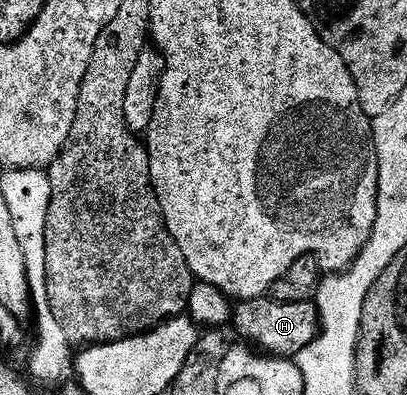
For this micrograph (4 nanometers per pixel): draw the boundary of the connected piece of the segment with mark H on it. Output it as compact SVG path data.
M271 296L246 298L236 303L231 322L233 326L237 325L246 343L260 348L266 355L279 358L292 359L321 333L321 313L317 311L316 301L287 304Z

